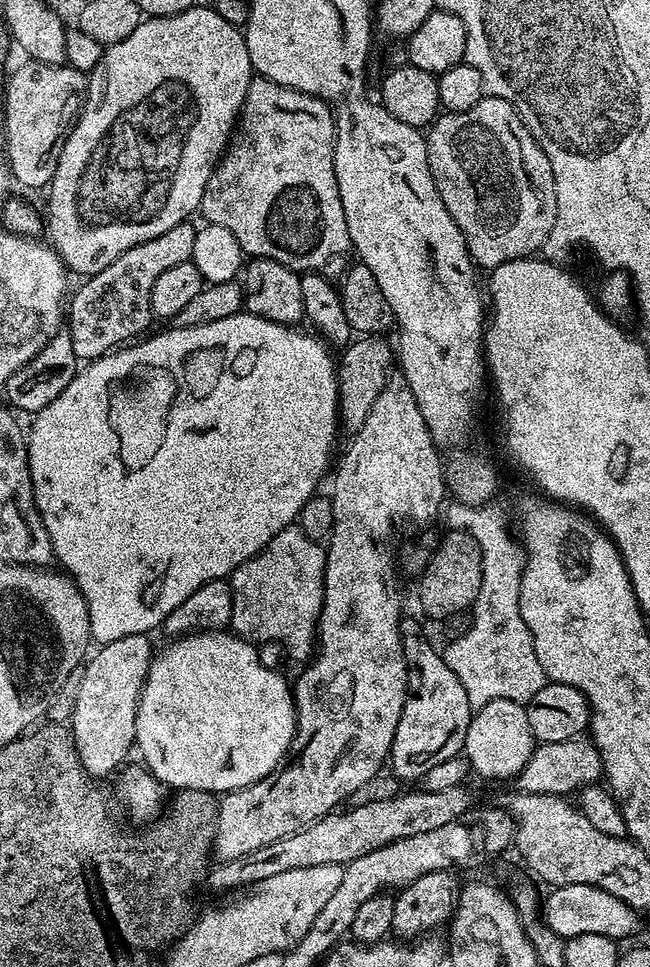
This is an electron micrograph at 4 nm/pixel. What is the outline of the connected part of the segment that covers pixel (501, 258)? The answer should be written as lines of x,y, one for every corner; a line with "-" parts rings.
485,95
483,100
470,106
470,110
437,116
427,129
426,139
434,186
438,186
438,194
442,202
446,202
446,210
450,210
450,218
454,218
458,230
462,230
468,253
481,269
491,270
502,266
502,262
523,260
544,248
556,217
554,170
550,158
537,146
513,104

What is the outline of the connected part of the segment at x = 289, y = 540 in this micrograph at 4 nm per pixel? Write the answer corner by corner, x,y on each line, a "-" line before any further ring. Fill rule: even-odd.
299,526
283,528
254,558
242,562
230,577
232,585
231,631
245,640
277,640
294,659
304,662
313,655
318,643
316,625
320,622
322,598
324,597
324,557
325,549
311,540

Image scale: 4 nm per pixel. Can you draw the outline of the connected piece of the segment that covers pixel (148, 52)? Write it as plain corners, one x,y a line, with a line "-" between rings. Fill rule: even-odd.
207,6
188,8
173,16
150,16
141,19
140,25
122,42
107,45
101,51
98,66
94,66
88,77
88,95
84,98
84,107
76,117
72,131
64,137
60,145
60,157
56,159
54,178
46,189
48,195
48,216
46,212
46,236
51,247
55,248
61,262
69,273
77,272
80,278
87,278
106,270
114,258
126,254
134,246
142,242
150,242
150,238
158,238
158,234
166,234
170,226
178,226
189,219
191,212
200,207
200,199
206,190
206,182
210,178
218,158
223,157
229,139
240,119
240,108
246,98
246,90
253,78
250,54
246,50
243,31
237,25
226,22
222,14
218,14

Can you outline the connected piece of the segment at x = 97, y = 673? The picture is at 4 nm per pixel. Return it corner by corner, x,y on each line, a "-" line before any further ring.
130,634
126,638
118,638
118,642
101,645
83,667
74,714
68,724
75,740
74,748
78,750
78,760
82,762
84,772
94,780
104,778
113,771
114,774
123,765
122,760
129,748
131,750
135,745
137,702
140,701
141,688
154,655
154,647
148,639
147,635

